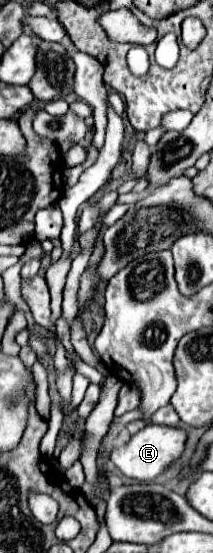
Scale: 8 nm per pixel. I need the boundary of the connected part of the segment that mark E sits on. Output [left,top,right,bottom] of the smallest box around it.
[111,424,187,482]

